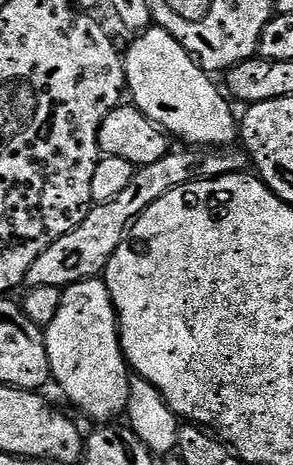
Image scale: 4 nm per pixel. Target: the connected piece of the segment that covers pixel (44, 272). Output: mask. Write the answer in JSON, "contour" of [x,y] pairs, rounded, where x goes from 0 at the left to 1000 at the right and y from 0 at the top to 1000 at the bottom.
{"contour":[[[638,314],[628,327],[587,323],[563,340],[536,340],[536,348],[485,355],[464,368],[461,381],[399,417],[392,430],[355,439],[324,439],[307,460],[235,503],[222,503],[113,572],[96,581],[85,611],[96,622],[140,615],[181,615],[184,619],[232,619],[239,611],[259,611],[280,602],[328,600],[341,589],[362,587],[365,568],[386,555],[399,529],[433,505],[451,482],[488,462],[488,454],[536,426],[577,417],[604,400],[655,396],[676,387],[737,387],[744,378],[795,378],[833,368],[846,359],[850,338],[840,325],[802,314],[768,318],[686,318]]]}

